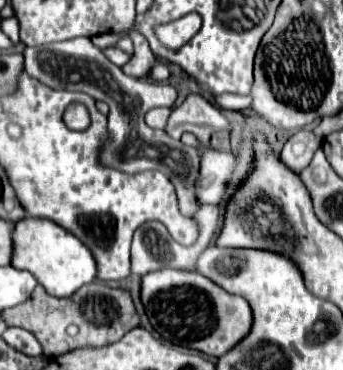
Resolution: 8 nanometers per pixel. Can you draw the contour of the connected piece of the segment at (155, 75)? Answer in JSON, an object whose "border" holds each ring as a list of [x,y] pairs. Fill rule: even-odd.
{"border":[[[158,62],[151,70],[149,77],[155,81],[166,81],[172,75],[169,66],[166,63]]]}

